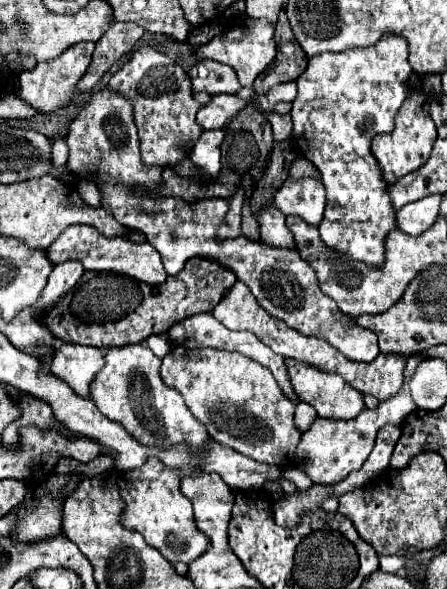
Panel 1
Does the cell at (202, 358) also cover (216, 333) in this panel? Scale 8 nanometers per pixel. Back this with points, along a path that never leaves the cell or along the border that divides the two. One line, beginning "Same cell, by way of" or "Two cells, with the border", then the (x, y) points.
Two cells, with the border (174, 345), (179, 344), (189, 349), (213, 348), (237, 352), (261, 365)

